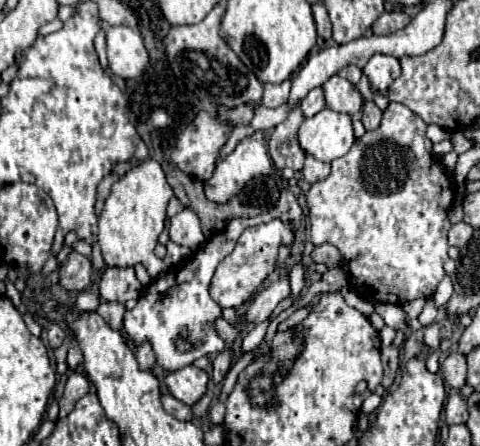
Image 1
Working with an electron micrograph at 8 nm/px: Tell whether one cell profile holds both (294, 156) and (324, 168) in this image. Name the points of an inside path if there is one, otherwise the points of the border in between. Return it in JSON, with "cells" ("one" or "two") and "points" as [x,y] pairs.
{"cells":"two","points":[[299,174],[302,172],[302,169],[304,168],[305,158],[307,154]]}

